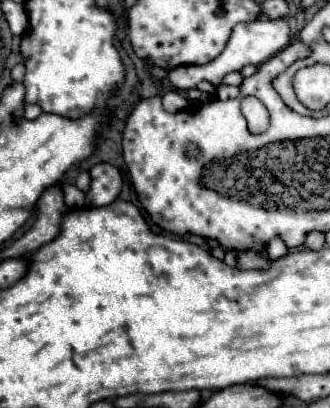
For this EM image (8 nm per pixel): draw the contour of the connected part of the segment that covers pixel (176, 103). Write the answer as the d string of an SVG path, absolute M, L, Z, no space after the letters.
M170 91L170 93L166 93L166 95L162 97L162 105L164 105L166 111L176 113L176 111L182 111L182 109L188 107L188 99L182 97L182 95L178 95L176 91Z

